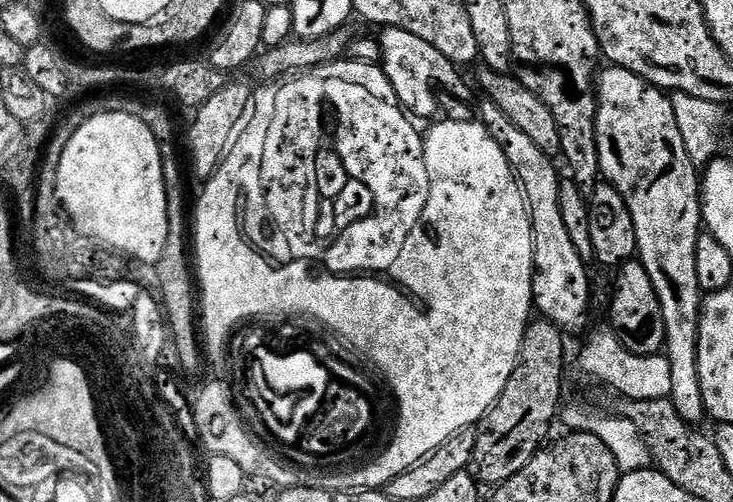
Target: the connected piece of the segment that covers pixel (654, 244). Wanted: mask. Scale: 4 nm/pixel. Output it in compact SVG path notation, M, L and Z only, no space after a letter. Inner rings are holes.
M608 66L599 73L598 76L598 101L599 108L596 116L596 140L598 158L600 159L600 176L609 184L613 184L622 194L626 206L630 210L630 218L634 218L634 234L636 235L636 250L638 259L642 266L646 266L646 274L650 274L650 282L654 282L654 290L658 294L658 302L662 306L662 318L666 322L666 357L671 371L671 395L670 399L674 410L691 426L698 426L703 420L706 420L706 409L704 399L702 398L702 382L698 374L698 364L696 362L696 338L700 326L700 305L702 303L702 291L699 286L697 267L695 266L696 243L702 235L702 209L700 207L700 186L701 177L698 175L698 168L693 164L689 154L686 152L686 145L683 142L682 133L678 128L678 122L675 120L674 106L671 99L655 84L649 84L642 77L636 76L630 70Z

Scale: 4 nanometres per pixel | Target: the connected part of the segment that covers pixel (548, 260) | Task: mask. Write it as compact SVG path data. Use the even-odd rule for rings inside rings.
M485 103L484 117L482 117L483 123L486 125L489 134L494 138L494 142L498 142L498 146L502 146L502 154L506 154L506 162L510 162L512 167L512 172L516 175L516 179L520 181L520 187L524 194L524 202L528 205L528 215L532 218L532 241L534 242L534 270L535 274L532 275L532 303L534 305L535 311L539 313L543 319L549 320L554 327L560 329L561 332L565 334L571 334L571 332L580 332L589 327L588 324L588 303L592 300L592 288L588 285L588 272L584 269L584 264L586 264L585 257L578 254L578 250L574 246L574 241L570 239L570 230L566 230L566 222L562 218L562 206L560 205L560 185L562 183L562 177L556 173L556 168L552 163L554 163L553 157L548 156L544 151L542 151L538 146L534 146L534 141L529 138L527 134L522 134L522 130L518 130L518 126L514 126L514 122L510 122L510 118L506 118L506 114L502 114L502 110L498 110L498 106L494 106L492 103Z

